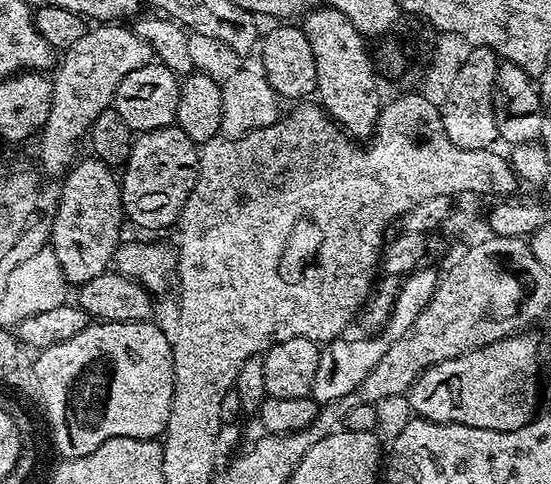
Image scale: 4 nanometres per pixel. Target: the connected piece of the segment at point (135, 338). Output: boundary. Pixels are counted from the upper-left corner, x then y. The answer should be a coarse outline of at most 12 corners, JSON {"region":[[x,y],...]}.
{"region":[[91,324],[33,363],[61,458],[164,435],[173,344]]}

